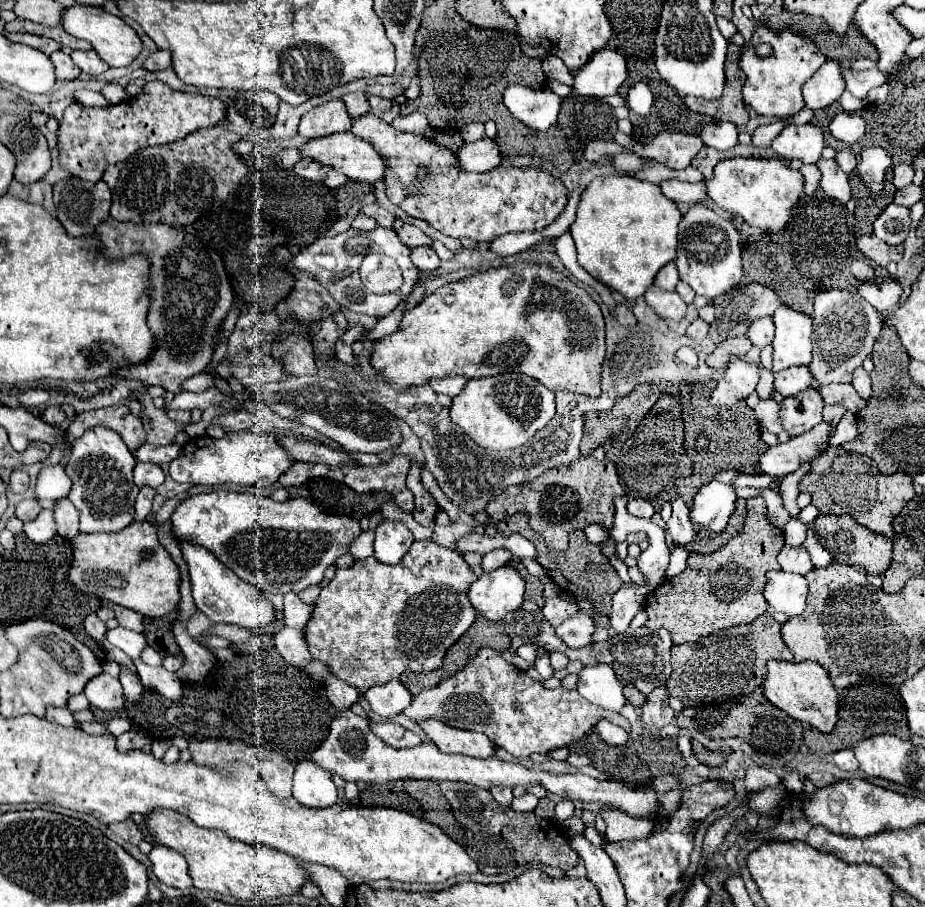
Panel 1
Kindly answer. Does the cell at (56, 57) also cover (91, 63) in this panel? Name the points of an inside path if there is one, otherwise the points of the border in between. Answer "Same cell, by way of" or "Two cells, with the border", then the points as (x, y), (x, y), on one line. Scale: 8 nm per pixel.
Two cells, with the border (69, 51), (71, 58), (73, 59), (73, 62), (82, 70), (82, 72)

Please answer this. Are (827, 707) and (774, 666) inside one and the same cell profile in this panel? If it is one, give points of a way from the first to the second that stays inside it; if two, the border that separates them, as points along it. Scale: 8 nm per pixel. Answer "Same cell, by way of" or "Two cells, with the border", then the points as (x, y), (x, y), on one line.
Same cell, by way of (814, 698), (805, 686)

